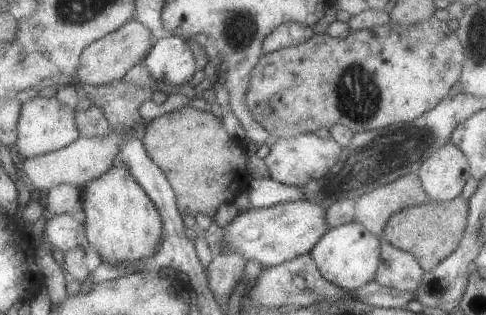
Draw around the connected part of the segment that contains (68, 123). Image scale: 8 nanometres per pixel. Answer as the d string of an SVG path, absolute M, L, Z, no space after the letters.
M38 96L28 100L22 106L18 122L18 142L16 143L21 159L38 157L47 153L64 149L82 136L76 119L76 110L56 97Z

